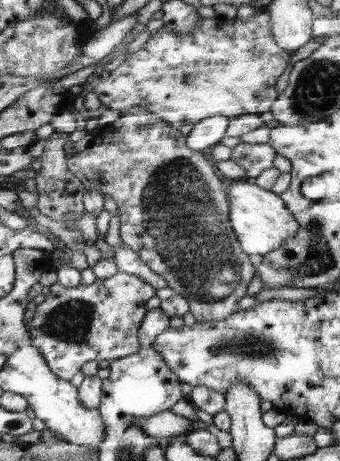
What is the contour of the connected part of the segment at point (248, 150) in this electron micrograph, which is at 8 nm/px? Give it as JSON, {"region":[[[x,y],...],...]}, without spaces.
{"region":[[[241,142],[232,148],[230,160],[245,168],[246,178],[256,178],[274,166],[275,150],[269,144],[247,144]]]}

